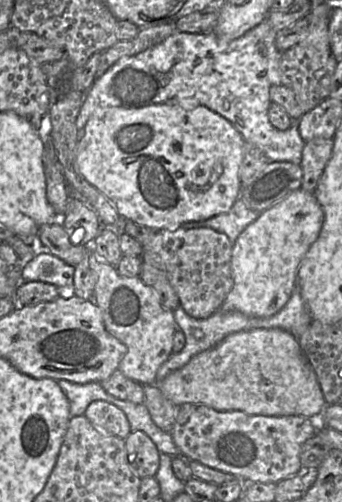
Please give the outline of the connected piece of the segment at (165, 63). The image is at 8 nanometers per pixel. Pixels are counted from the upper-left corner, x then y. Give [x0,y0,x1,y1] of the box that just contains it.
[76,20,306,165]

